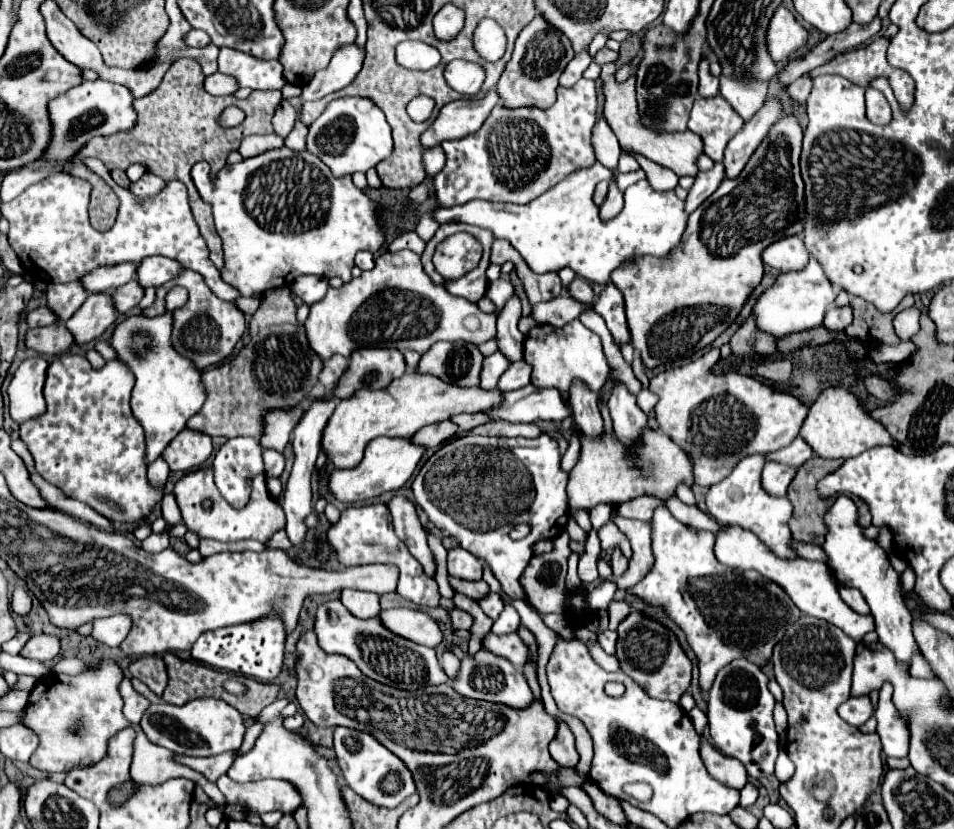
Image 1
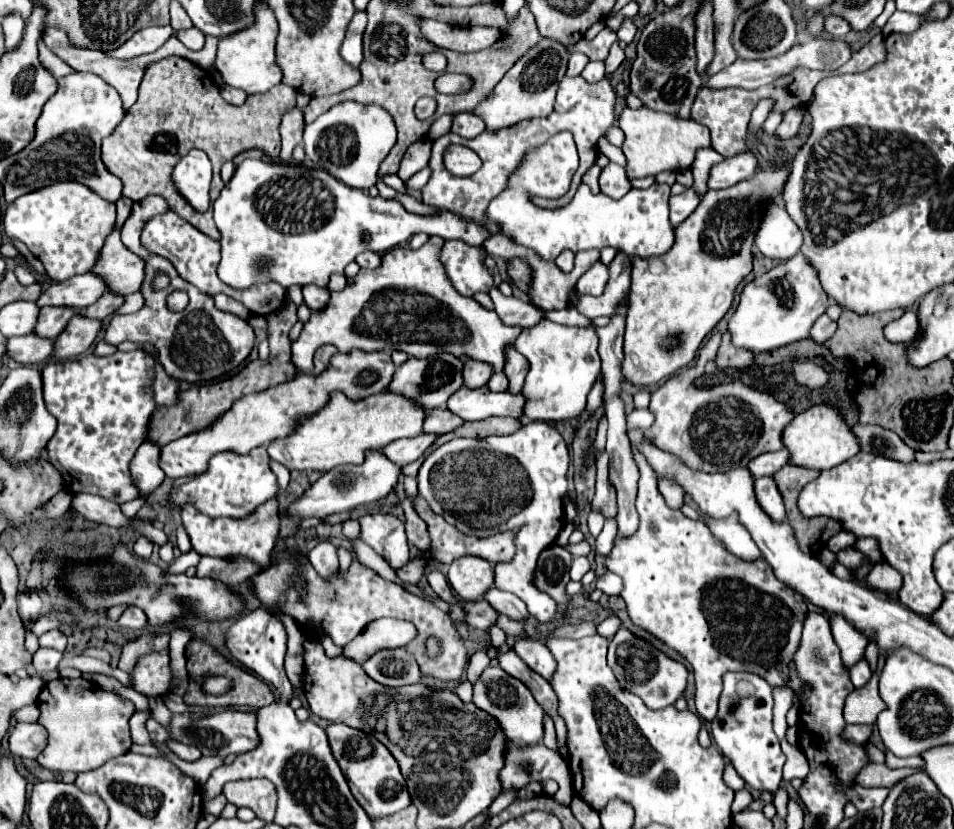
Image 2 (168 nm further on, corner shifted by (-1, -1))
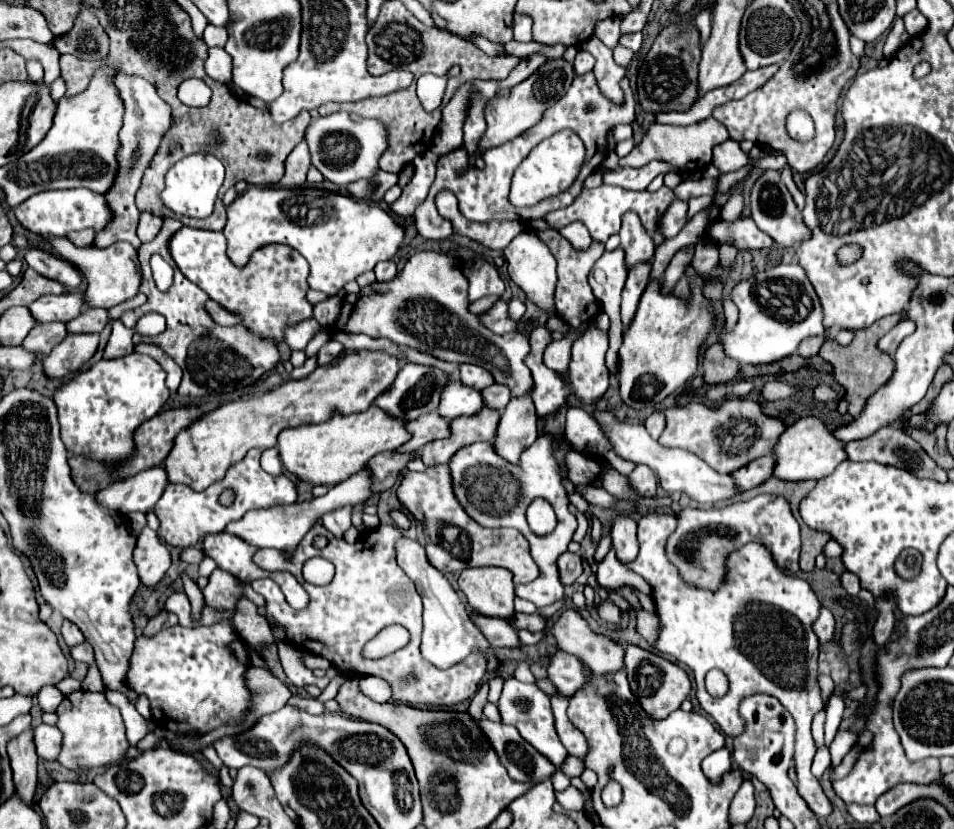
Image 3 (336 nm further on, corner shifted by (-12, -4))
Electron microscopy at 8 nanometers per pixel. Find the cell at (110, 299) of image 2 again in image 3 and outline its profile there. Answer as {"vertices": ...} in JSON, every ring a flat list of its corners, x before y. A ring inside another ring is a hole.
{"vertices":[[87,307,79,317,67,323,69,333,101,333,109,321,109,311,101,307]]}

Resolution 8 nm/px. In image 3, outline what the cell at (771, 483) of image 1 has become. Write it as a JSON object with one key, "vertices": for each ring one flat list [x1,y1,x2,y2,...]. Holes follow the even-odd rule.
{"vertices":[[757,495,745,503,739,501,719,509,683,509,677,531,667,543,667,557,687,583,717,589,725,577,727,553,749,541,763,543,779,567,789,569,789,573,799,571,799,523,795,521,787,499,779,495]]}

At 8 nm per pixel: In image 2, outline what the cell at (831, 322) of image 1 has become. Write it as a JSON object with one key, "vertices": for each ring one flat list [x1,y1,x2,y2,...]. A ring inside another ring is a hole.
{"vertices":[[822,314,822,316,814,322,814,326,810,328,810,338,812,338,814,342,822,344,822,342,828,340,834,332,836,332,836,322,832,322,832,320,828,318,828,314]]}

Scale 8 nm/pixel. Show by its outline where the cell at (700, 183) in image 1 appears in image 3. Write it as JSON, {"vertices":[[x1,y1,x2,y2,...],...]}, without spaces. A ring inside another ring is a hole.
{"vertices":[[675,199,661,219,661,233,669,239,675,237,687,223,687,201]]}

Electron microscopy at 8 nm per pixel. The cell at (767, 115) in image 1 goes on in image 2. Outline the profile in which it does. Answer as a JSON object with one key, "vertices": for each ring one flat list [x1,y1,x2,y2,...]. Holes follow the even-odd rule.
{"vertices":[[746,150,742,154,736,154,732,158,726,158,724,162,718,162,712,166,708,176,708,188,710,190,724,190,730,188,742,180,750,180,756,168,756,156]]}

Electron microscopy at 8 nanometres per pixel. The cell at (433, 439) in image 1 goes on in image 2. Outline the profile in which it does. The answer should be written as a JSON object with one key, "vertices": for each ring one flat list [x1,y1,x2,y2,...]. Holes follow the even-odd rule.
{"vertices":[[420,434,420,436,414,436,414,438,400,438,396,442,390,442,382,448,382,454,392,460,396,466,404,468,406,464,418,460,424,450,436,440,434,434]]}

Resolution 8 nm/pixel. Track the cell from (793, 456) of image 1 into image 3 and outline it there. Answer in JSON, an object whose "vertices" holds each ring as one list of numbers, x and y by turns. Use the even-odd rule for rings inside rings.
{"vertices":[[765,455,765,457,751,461,749,465,741,467,739,471,735,471,733,477,735,477,737,487,741,491,747,491,747,489,753,489,753,487,759,487,761,483,765,483,771,477,773,469,775,469,775,457]]}

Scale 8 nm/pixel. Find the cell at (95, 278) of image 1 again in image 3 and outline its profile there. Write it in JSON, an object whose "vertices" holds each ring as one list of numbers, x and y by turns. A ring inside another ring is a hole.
{"vertices":[[67,291,63,295,43,295,35,303,29,305,31,315,39,323,47,321,71,321,83,313,85,307,85,293,83,291]]}

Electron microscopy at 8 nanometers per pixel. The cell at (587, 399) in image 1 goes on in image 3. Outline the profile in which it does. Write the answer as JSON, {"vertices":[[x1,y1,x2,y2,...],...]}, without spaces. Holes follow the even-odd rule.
{"vertices":[[617,515,611,527,611,539,621,563,635,559,639,545,637,545,637,523,629,515]]}

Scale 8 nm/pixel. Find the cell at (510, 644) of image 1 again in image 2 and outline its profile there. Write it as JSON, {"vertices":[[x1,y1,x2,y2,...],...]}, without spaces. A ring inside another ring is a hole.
{"vertices":[[522,638,516,642,514,650,542,678,546,678,546,680,552,678,552,674,556,670,556,660,544,642,532,640,532,638]]}

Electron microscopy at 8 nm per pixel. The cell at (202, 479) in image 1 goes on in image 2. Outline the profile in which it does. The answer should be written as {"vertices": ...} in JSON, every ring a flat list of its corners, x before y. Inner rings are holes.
{"vertices":[[270,500,268,504,262,504,256,508,254,514,240,518,240,520,228,520,228,518,208,518,192,506,182,508,182,524,190,536,192,548,200,556,212,556,212,558,234,558,244,556,258,564,262,570,270,568,270,552,274,550,278,530,280,530,280,510,278,500]]}

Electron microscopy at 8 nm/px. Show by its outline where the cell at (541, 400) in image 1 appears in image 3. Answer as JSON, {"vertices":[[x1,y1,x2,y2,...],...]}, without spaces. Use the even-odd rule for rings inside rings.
{"vertices":[[451,375,447,387,441,393,439,415,447,419,455,419,461,415,475,415,475,411,479,409,483,409,481,391,463,385,457,375]]}

